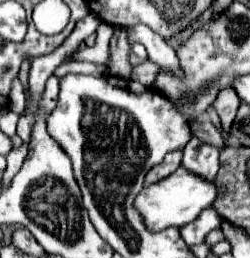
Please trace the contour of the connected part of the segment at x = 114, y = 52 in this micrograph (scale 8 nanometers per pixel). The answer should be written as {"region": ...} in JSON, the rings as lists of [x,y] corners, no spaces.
{"region":[[[113,28],[111,36],[111,64],[109,74],[119,78],[129,78],[131,64],[129,64],[129,42],[127,42],[127,28]]]}

